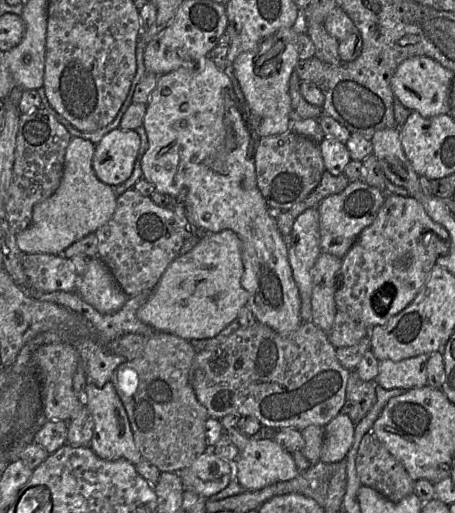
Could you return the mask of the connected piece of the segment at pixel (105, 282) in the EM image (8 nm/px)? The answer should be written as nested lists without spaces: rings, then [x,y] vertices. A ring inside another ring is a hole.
[[[97,256],[90,258],[86,271],[79,276],[76,292],[100,313],[115,313],[124,305],[128,296],[108,267]]]

